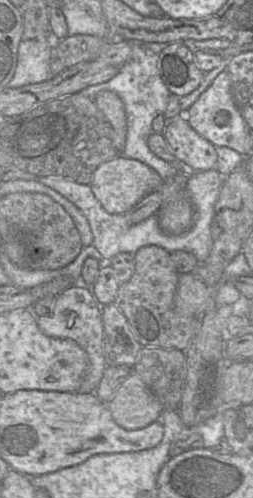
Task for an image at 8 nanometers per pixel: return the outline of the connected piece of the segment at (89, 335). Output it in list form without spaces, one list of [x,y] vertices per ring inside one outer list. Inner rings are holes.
[[[83,284],[71,285],[56,297],[52,313],[37,320],[40,330],[46,336],[74,340],[87,352],[90,368],[78,392],[95,393],[109,363],[105,354],[102,306],[95,299],[91,288]]]

